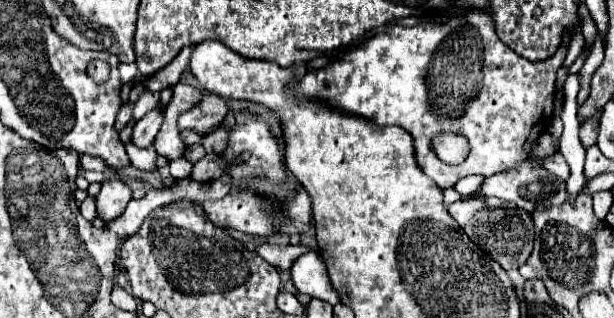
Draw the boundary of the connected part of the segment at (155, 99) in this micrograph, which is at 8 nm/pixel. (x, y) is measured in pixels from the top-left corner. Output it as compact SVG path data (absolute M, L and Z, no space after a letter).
M143 92L141 96L139 96L139 100L135 102L135 106L133 106L133 116L135 118L143 118L149 110L153 110L157 104L159 104L159 94L155 94L155 92Z

